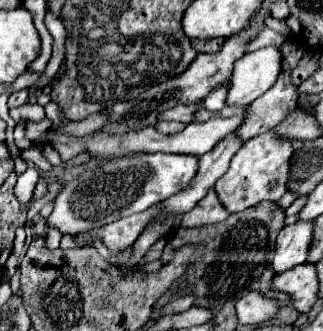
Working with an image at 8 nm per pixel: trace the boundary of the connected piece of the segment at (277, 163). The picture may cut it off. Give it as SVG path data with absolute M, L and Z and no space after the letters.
M271 131L241 145L241 149L231 159L229 171L221 175L215 183L215 191L223 207L229 213L239 213L261 201L277 201L287 191L285 185L289 175L291 153L293 153L291 143L285 139L275 139Z

